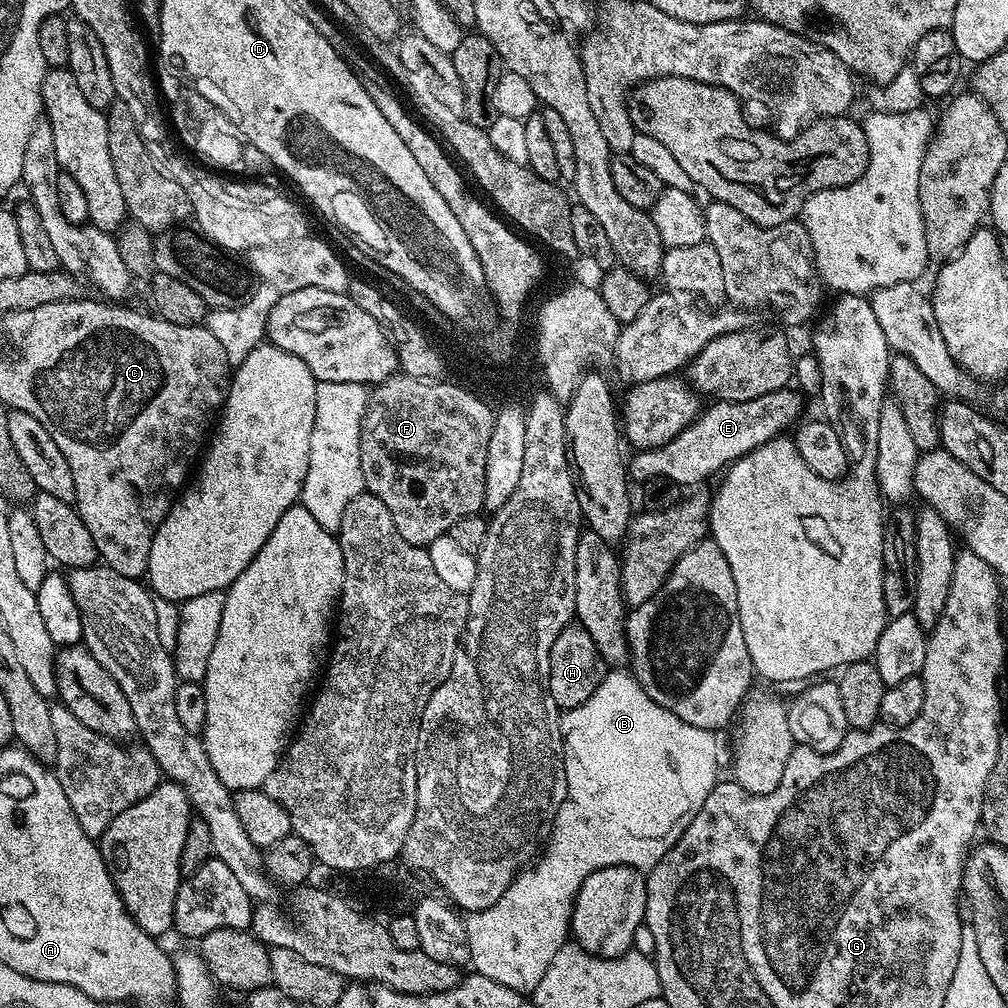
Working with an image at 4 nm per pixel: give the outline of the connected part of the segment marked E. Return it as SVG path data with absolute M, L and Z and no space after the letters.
M792 386L762 394L762 398L750 398L746 402L721 400L709 403L709 408L707 405L696 421L678 434L678 438L657 448L637 451L636 457L630 460L631 479L639 482L672 480L681 486L700 484L715 472L723 473L758 446L777 439L783 433L780 432L783 428L791 429L801 419L799 416L804 403L805 397Z

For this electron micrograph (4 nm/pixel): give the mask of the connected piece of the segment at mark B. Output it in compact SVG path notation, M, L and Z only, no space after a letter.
M620 670L609 671L598 690L582 706L567 709L563 717L568 796L558 810L542 855L513 878L506 894L494 906L463 917L471 967L521 994L536 989L542 974L546 974L546 966L554 962L554 954L565 944L572 923L572 906L582 882L598 870L619 864L641 870L652 868L678 842L702 802L706 802L706 794L718 782L717 737L698 726L690 726L690 722L682 722L682 718L649 698L635 676L616 671Z

